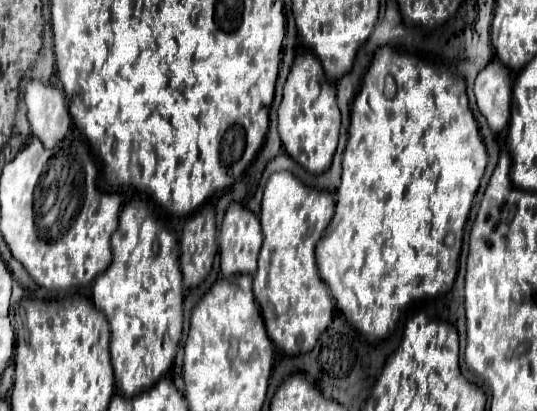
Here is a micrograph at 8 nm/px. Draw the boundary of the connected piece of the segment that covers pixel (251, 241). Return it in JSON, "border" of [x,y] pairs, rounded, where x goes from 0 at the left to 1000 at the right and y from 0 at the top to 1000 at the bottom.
{"border":[[[432,491],[421,511],[413,555],[410,555],[410,662],[413,672],[432,672],[432,667],[473,667],[477,657],[477,633],[484,618],[488,599],[488,560],[484,560],[484,535],[447,491]]]}

